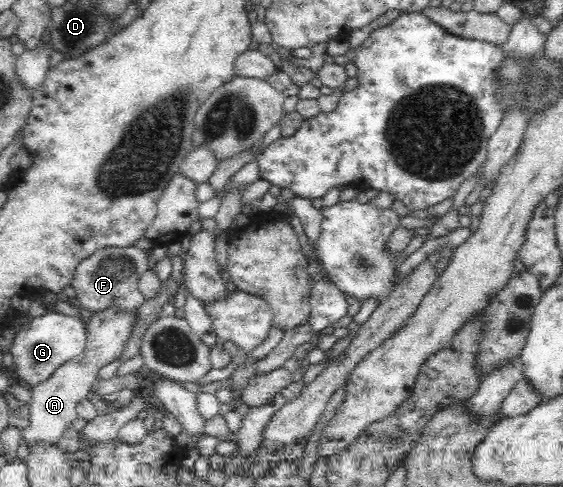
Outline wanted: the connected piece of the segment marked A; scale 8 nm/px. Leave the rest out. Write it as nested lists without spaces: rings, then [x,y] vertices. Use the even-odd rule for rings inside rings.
[[[108,306],[107,309],[88,314],[87,343],[84,351],[58,367],[50,379],[37,384],[36,387],[30,387],[32,401],[29,403],[29,414],[32,425],[26,431],[21,431],[26,444],[32,445],[36,441],[54,443],[60,439],[76,419],[77,403],[89,395],[90,387],[95,385],[100,369],[121,359],[138,316],[138,308],[120,310],[118,306]]]

